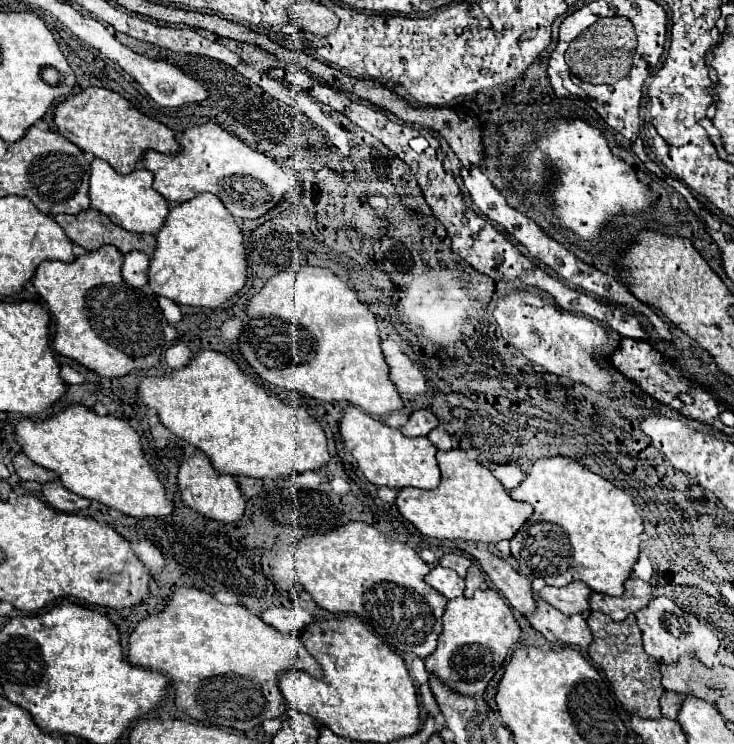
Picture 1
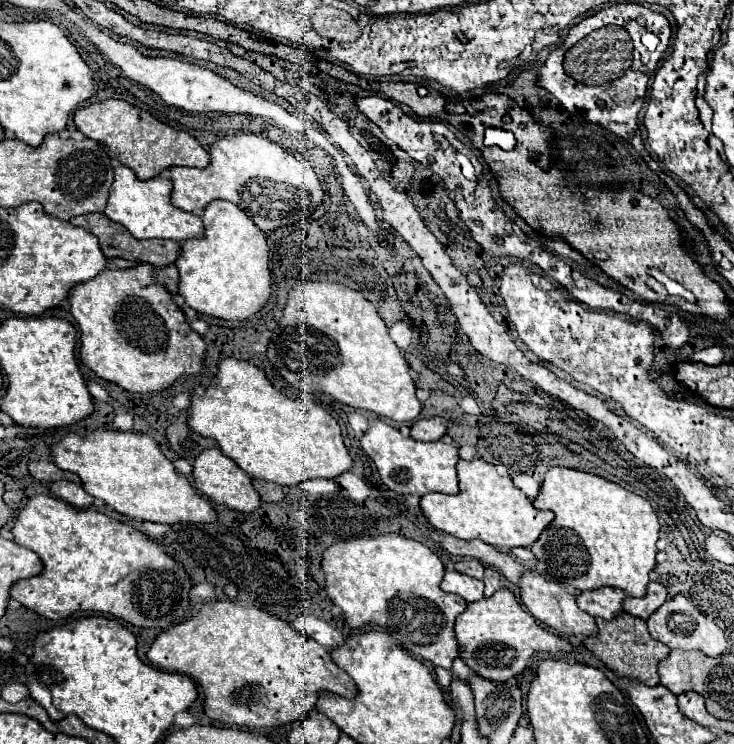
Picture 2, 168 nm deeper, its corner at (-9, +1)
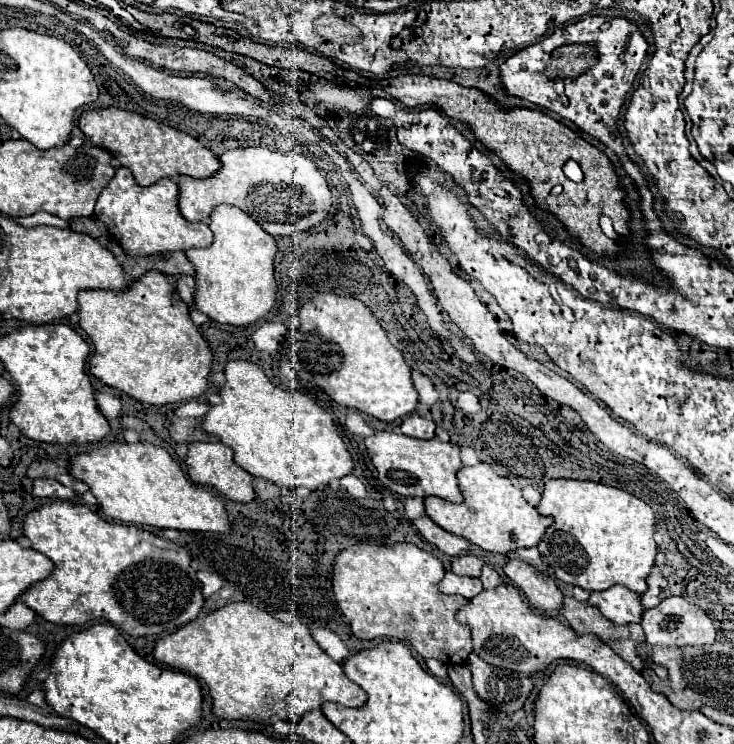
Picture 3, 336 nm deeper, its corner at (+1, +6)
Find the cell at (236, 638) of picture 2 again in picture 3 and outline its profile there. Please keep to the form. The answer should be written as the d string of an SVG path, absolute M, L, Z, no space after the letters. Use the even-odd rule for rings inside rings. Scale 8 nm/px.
M246 602L226 604L196 622L180 626L176 632L160 638L154 644L152 656L176 670L182 670L208 686L212 698L212 712L228 720L254 720L260 724L274 724L276 720L300 718L302 714L320 708L324 702L338 702L342 706L362 706L366 692L352 682L340 664L336 664L310 636L308 626L300 620L280 622L264 610Z

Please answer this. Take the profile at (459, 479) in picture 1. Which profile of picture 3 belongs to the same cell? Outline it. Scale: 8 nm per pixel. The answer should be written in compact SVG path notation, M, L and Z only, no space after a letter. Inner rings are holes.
M478 462L476 466L462 466L458 470L458 486L464 496L464 502L454 504L438 496L424 498L426 514L444 530L458 534L472 544L488 552L510 552L518 548L530 548L540 542L546 528L554 522L550 516L542 516L530 506L522 492L504 476L498 476L490 464Z

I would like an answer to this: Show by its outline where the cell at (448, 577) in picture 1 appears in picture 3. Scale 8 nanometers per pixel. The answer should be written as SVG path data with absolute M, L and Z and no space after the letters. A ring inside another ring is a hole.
M446 572L438 588L444 594L460 594L464 598L474 598L476 594L482 592L482 582L478 578L466 578L466 576L456 576L454 572Z

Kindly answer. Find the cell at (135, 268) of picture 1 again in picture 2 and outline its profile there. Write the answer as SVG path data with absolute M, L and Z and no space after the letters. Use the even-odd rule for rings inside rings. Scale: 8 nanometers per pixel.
M168 265L164 269L156 271L156 279L160 285L164 285L172 295L178 295L178 269L174 265Z

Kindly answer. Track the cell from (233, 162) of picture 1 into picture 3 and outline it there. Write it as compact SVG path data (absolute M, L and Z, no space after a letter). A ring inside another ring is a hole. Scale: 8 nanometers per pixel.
M250 150L224 152L218 156L220 170L208 178L178 176L178 208L190 222L208 222L214 206L232 204L254 218L268 234L286 236L310 230L330 210L330 190L314 162L298 152L270 150L270 158L250 158Z

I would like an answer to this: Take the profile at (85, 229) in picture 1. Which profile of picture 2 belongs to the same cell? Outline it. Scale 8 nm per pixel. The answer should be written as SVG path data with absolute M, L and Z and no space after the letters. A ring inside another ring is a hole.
M104 213L78 215L78 217L72 217L70 223L72 223L72 225L78 225L78 227L84 227L84 229L88 229L92 235L96 235L98 241L100 241L100 247L102 247L102 251L104 251L104 255L106 255L108 259L112 259L112 257L122 257L122 259L128 259L128 261L150 263L150 265L154 265L154 267L166 267L166 265L176 263L176 259L180 257L182 243L166 241L166 239L134 239L134 237L128 233L128 229L124 229L122 225L110 221Z

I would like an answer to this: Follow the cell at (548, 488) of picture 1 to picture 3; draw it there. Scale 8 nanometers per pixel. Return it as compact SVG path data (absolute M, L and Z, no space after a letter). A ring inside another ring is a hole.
M556 478L544 482L542 500L536 510L554 518L554 524L536 548L558 580L590 592L606 590L614 584L622 584L636 594L646 590L646 576L656 556L656 518L644 500L600 482Z

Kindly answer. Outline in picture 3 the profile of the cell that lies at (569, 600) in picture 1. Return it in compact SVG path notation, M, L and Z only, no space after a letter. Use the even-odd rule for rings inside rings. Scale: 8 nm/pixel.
M612 586L602 592L592 592L586 600L590 606L596 606L608 620L616 624L628 624L628 622L640 622L642 618L642 604L638 600L636 592L630 592L624 586Z

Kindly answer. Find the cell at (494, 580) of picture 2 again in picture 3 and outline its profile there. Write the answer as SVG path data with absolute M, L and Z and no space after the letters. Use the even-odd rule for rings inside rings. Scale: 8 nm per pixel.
M484 564L482 574L480 574L480 580L482 580L482 584L484 584L484 590L492 590L492 588L496 588L496 586L502 582L500 574L498 574L492 566L488 566L488 564Z

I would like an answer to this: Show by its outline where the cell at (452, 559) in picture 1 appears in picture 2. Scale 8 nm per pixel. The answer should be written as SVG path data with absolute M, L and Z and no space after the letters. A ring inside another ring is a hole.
M470 557L458 559L456 561L456 571L464 573L464 575L470 575L474 579L482 579L484 577L484 565L478 559L470 559Z

